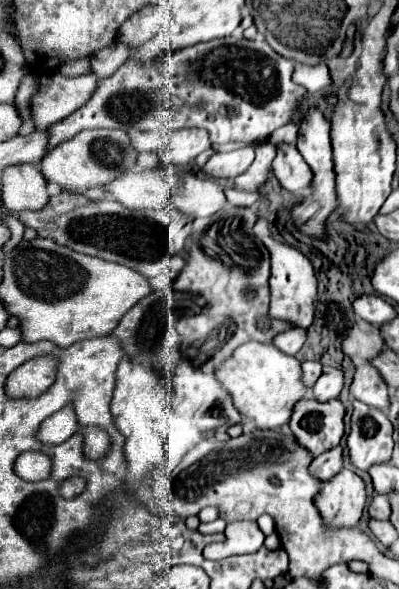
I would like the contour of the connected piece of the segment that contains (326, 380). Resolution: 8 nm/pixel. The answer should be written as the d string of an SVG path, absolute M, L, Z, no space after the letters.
M323 367L323 375L313 385L311 395L317 401L329 401L339 397L341 389L343 389L343 371L335 367Z

